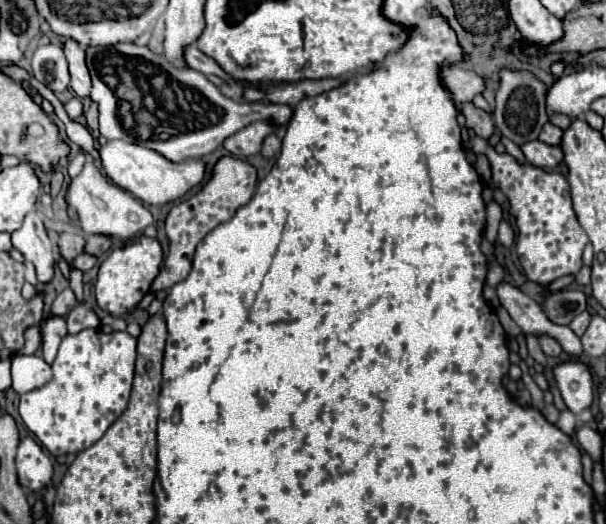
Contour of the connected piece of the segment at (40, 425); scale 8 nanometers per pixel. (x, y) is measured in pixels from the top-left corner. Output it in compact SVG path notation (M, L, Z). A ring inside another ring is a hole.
M83 329L77 335L63 337L53 361L53 379L35 391L23 393L19 401L19 415L23 423L51 455L59 457L65 453L79 453L91 447L91 443L99 441L107 427L125 411L135 373L135 345L137 341L127 331L103 333L101 329Z

